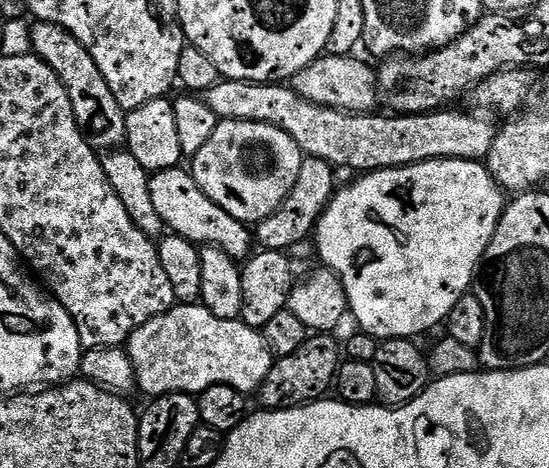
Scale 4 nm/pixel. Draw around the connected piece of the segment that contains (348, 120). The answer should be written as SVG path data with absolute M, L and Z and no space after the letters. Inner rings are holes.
M221 79L211 90L203 93L202 101L220 120L245 120L278 126L294 138L305 157L324 160L336 170L353 168L356 174L380 172L383 168L405 168L431 160L484 162L498 131L497 125L492 125L493 121L483 115L448 112L452 110L421 112L419 116L388 114L385 117L339 112L311 104L296 95L291 87L276 82L247 84Z

